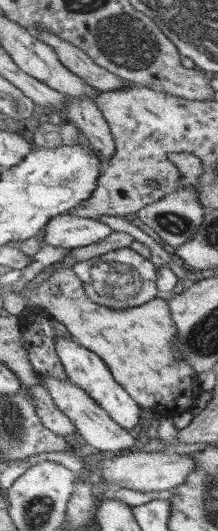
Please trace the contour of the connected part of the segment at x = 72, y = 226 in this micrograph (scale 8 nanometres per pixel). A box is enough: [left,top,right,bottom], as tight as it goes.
[43,213,115,250]

